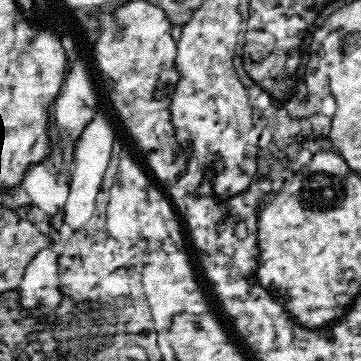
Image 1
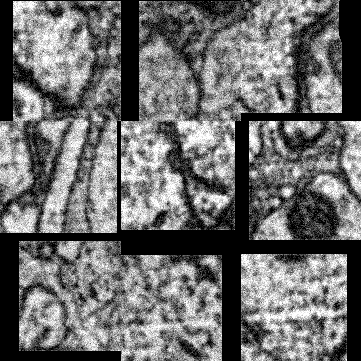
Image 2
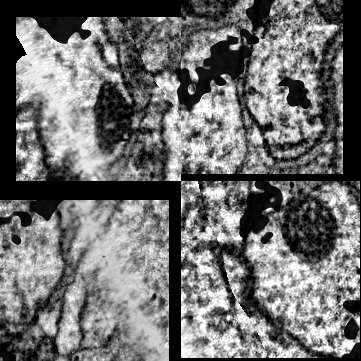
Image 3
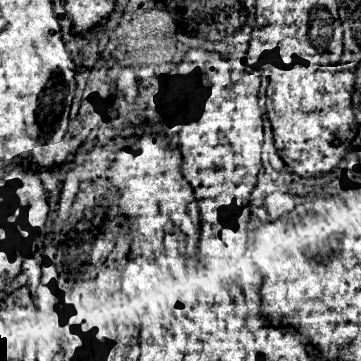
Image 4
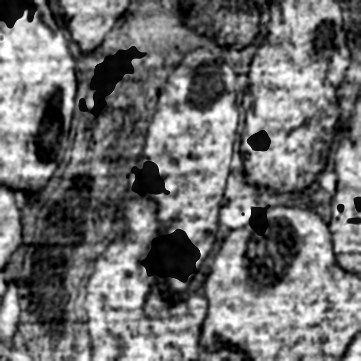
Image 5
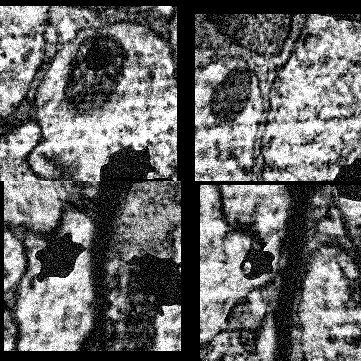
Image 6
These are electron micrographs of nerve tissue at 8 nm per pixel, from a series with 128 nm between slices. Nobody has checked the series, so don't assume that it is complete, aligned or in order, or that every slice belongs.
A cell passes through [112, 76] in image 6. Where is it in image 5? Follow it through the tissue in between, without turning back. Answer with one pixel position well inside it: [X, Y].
[275, 290]

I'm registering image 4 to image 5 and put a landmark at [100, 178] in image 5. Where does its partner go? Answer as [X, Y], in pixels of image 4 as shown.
[131, 181]

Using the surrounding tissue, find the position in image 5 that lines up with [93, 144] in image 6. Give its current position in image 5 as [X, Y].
[257, 337]

